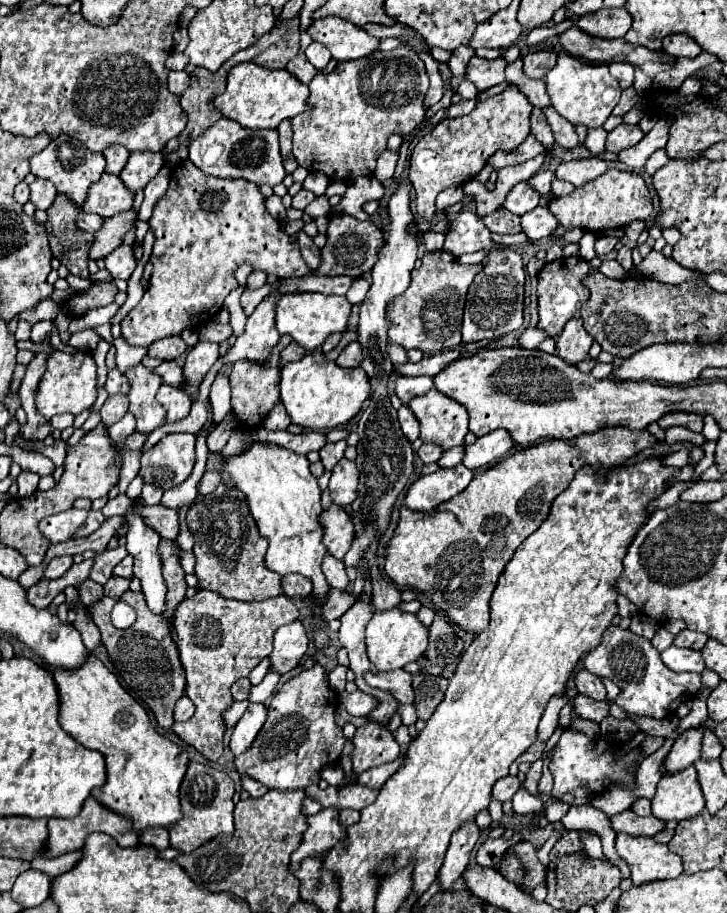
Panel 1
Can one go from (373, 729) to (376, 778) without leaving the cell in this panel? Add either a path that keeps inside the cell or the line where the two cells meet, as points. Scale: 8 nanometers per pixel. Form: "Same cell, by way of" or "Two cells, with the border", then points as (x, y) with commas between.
Two cells, with the border (357, 776), (372, 770), (374, 767), (398, 760), (402, 753)

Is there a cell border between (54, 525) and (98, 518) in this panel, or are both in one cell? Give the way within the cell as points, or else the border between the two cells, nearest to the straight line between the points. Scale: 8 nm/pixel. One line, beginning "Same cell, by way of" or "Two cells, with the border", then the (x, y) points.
Two cells, with the border (74, 538), (74, 535), (77, 534), (77, 532), (80, 530), (80, 527), (82, 527), (82, 525), (85, 523), (85, 520), (88, 518), (88, 512)

